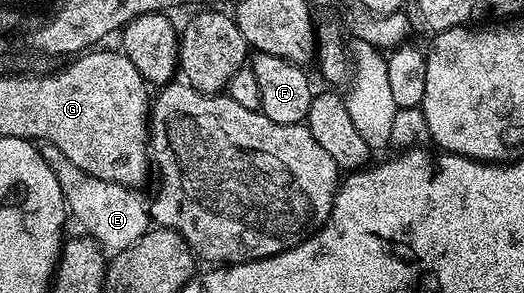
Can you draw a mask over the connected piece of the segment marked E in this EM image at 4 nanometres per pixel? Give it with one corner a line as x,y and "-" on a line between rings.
41,140
39,142
42,159
49,166
50,171
58,180
62,189
65,208
69,214
87,230
91,238
100,244
101,248
117,253
128,247
133,247
141,236
150,229
151,216
149,204
138,195
133,188
120,183
106,182
105,179
94,177
79,169
62,149

